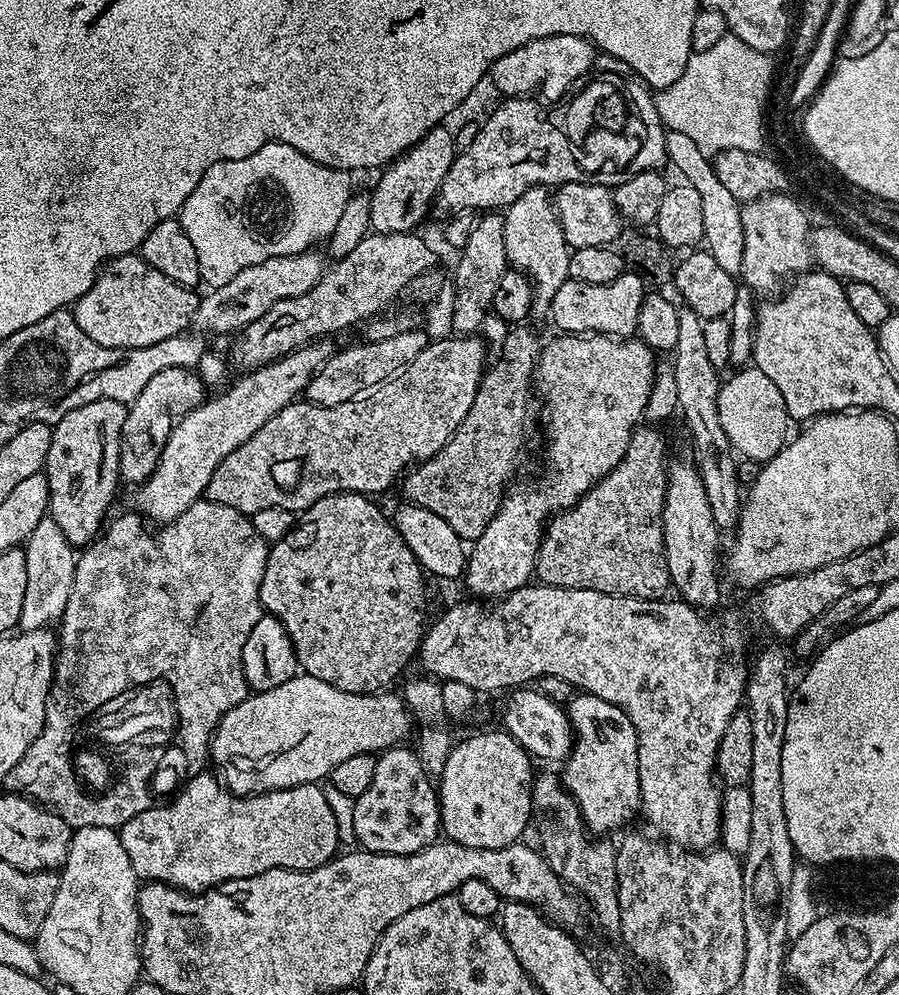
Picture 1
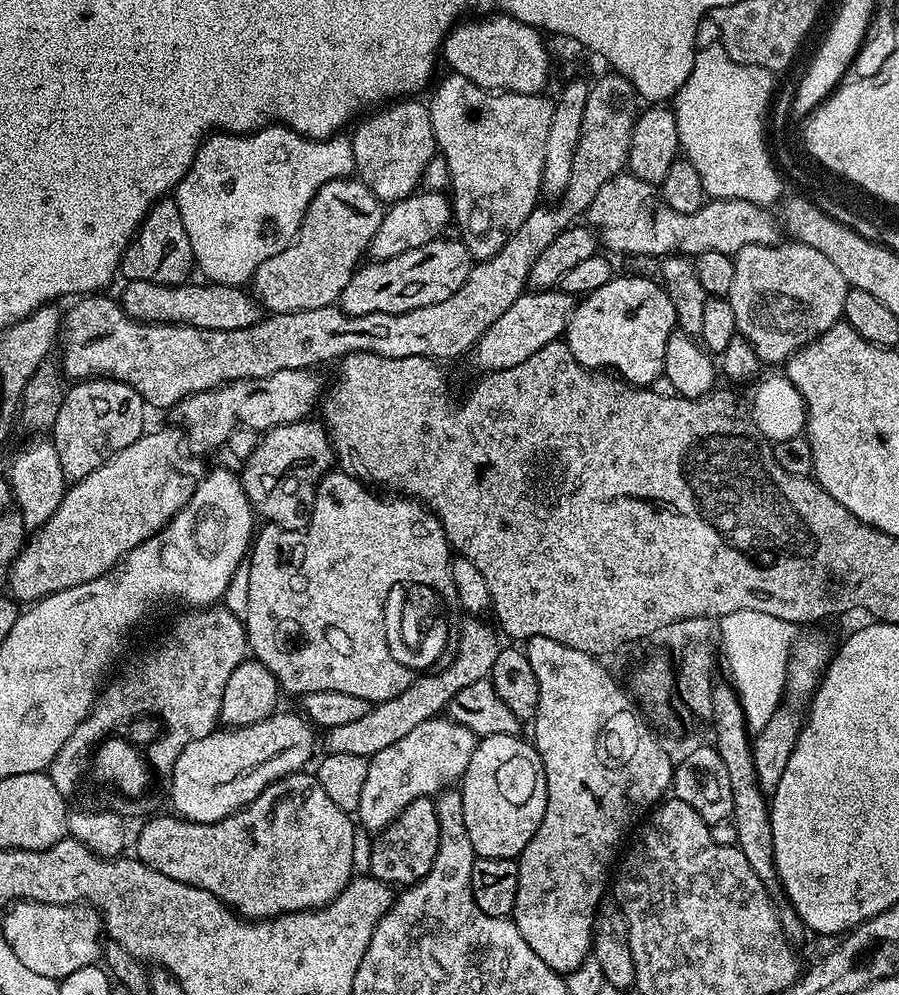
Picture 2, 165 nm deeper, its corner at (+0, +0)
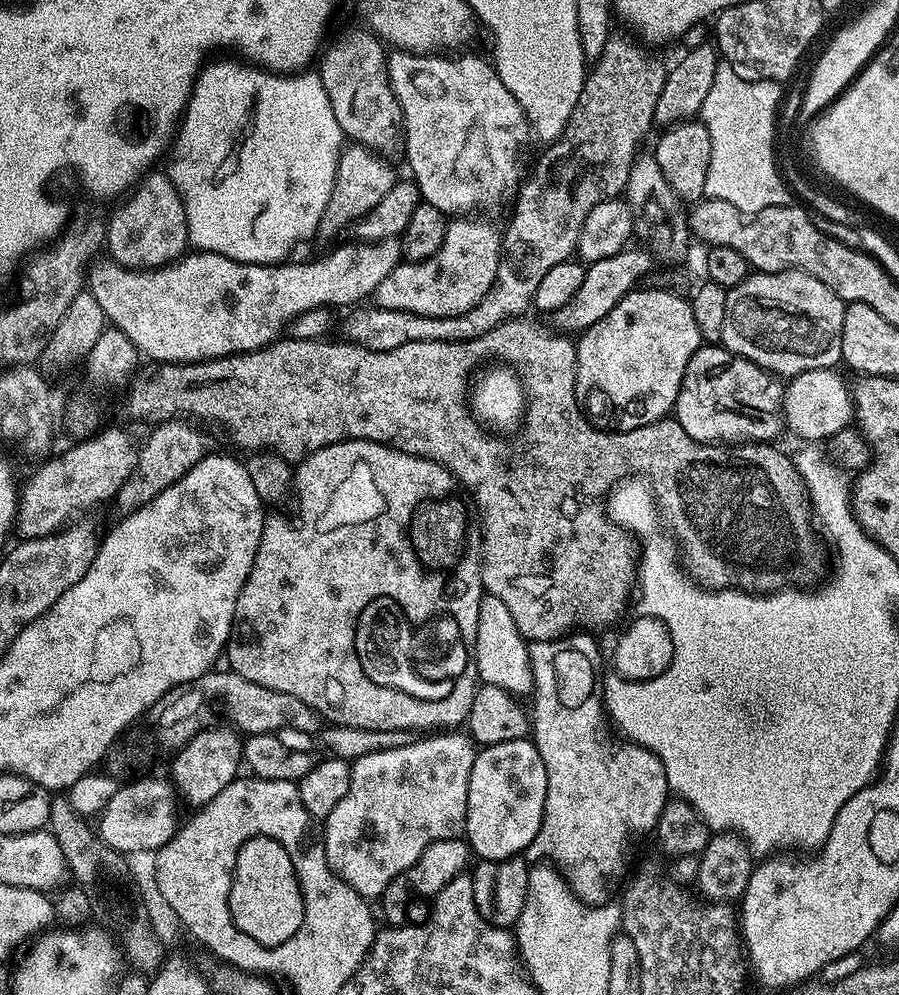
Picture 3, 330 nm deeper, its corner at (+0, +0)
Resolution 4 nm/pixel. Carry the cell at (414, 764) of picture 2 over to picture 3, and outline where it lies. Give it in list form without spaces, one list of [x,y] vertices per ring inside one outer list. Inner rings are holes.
[[[461,734],[461,736],[432,736],[429,740],[417,738],[412,744],[398,746],[398,750],[382,750],[374,754],[366,754],[362,758],[351,761],[350,790],[346,790],[346,795],[343,796],[342,802],[338,802],[338,806],[334,806],[334,810],[330,810],[327,820],[323,821],[322,824],[322,828],[324,828],[324,836],[322,832],[324,853],[328,859],[328,864],[334,870],[334,874],[338,874],[338,878],[342,878],[342,882],[346,882],[351,888],[358,890],[360,896],[379,898],[383,896],[388,883],[394,878],[398,878],[398,874],[402,874],[410,866],[414,866],[414,862],[418,862],[422,850],[426,850],[426,846],[430,846],[430,842],[435,840],[455,840],[463,837],[465,835],[464,827],[466,826],[470,770],[474,766],[474,758],[477,751],[477,745],[472,737],[467,734]]]

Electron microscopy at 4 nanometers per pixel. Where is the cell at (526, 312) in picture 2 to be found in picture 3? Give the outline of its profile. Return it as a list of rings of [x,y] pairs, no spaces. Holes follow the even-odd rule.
[[[629,247],[610,258],[602,258],[602,262],[587,265],[582,286],[578,286],[578,294],[574,294],[574,298],[570,298],[566,306],[550,313],[551,327],[557,333],[579,334],[594,326],[594,322],[602,322],[602,318],[606,318],[606,314],[610,314],[610,310],[614,310],[618,302],[622,302],[626,293],[633,291],[653,271],[653,257],[647,251],[635,247]]]

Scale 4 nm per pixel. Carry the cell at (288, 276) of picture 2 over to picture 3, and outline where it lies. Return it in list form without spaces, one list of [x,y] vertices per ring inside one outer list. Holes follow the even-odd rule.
[[[348,146],[341,151],[338,170],[334,178],[334,190],[322,214],[319,239],[332,240],[339,232],[346,231],[348,227],[351,229],[364,216],[370,214],[374,206],[381,202],[397,182],[398,173],[388,164],[391,163],[385,162],[368,148]]]

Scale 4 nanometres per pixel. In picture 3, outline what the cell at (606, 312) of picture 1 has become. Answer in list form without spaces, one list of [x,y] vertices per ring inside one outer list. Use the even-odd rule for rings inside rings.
[[[641,287],[627,292],[602,318],[579,333],[576,345],[576,400],[580,410],[595,428],[610,432],[638,430],[655,420],[663,420],[675,409],[678,390],[692,355],[702,347],[698,322],[694,322],[692,305],[683,296],[657,288]]]

